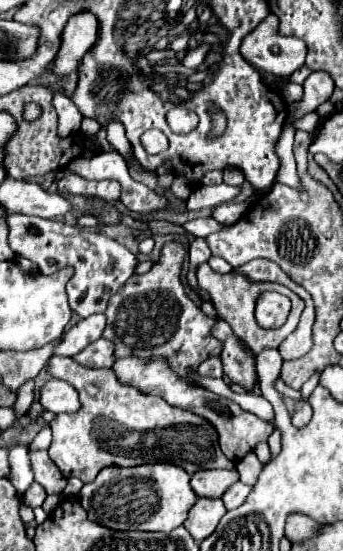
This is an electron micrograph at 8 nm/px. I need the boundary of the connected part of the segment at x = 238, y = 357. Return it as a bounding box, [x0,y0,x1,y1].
[211,320,257,392]

